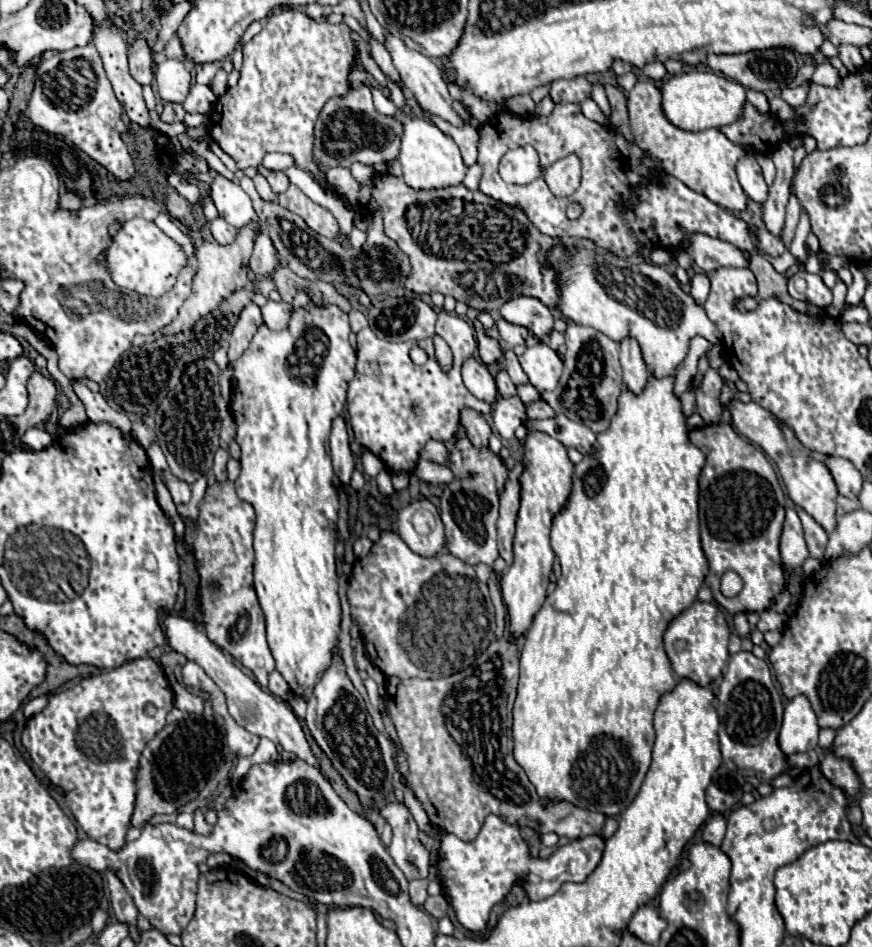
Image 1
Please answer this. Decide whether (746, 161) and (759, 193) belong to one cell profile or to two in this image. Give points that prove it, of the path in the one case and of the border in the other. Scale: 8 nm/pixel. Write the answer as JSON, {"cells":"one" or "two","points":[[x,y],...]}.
{"cells":"one","points":[[753,188]]}

